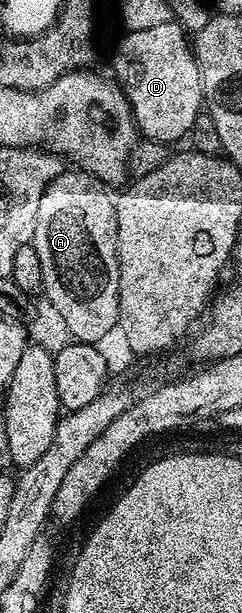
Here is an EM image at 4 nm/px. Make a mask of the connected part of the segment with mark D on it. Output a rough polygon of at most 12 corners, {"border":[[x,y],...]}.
{"border":[[173,20],[123,36],[112,66],[143,137],[173,144],[204,101]]}

